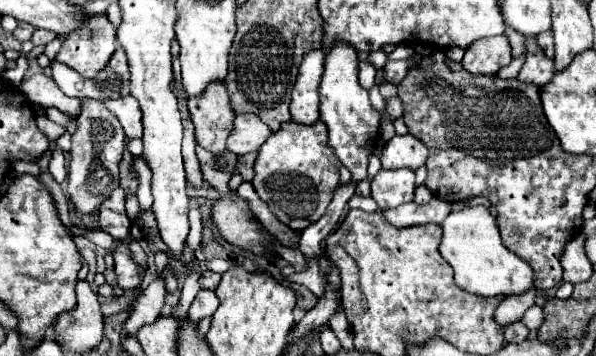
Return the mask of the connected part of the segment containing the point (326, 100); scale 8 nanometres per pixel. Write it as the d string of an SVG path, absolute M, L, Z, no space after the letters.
M336 44L326 54L326 70L320 84L320 120L328 126L328 146L334 150L336 158L342 166L346 166L352 174L354 182L362 182L366 178L368 158L378 140L380 114L372 108L368 90L364 90L358 82L358 54L348 44Z

